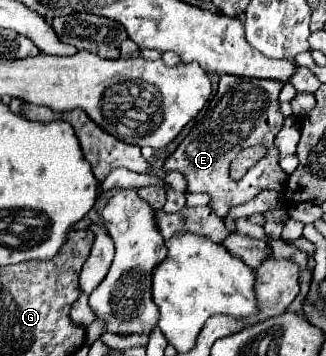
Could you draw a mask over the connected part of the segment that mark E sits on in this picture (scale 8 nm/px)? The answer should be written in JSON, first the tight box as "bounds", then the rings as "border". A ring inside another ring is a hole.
{"bounds":[162,75,288,217],"border":[[[234,75],[220,77],[218,93],[212,97],[204,115],[194,123],[190,133],[182,139],[176,151],[166,159],[162,169],[166,173],[180,171],[186,179],[186,193],[208,193],[218,201],[218,215],[224,217],[230,207],[250,201],[254,195],[265,189],[284,189],[288,175],[278,164],[279,152],[274,145],[278,131],[282,129],[284,117],[278,107],[278,93],[282,89],[280,81],[268,79],[240,79]],[[264,145],[268,147],[268,157],[264,155],[254,167],[239,181],[232,181],[228,175],[230,161],[246,147]]]}

